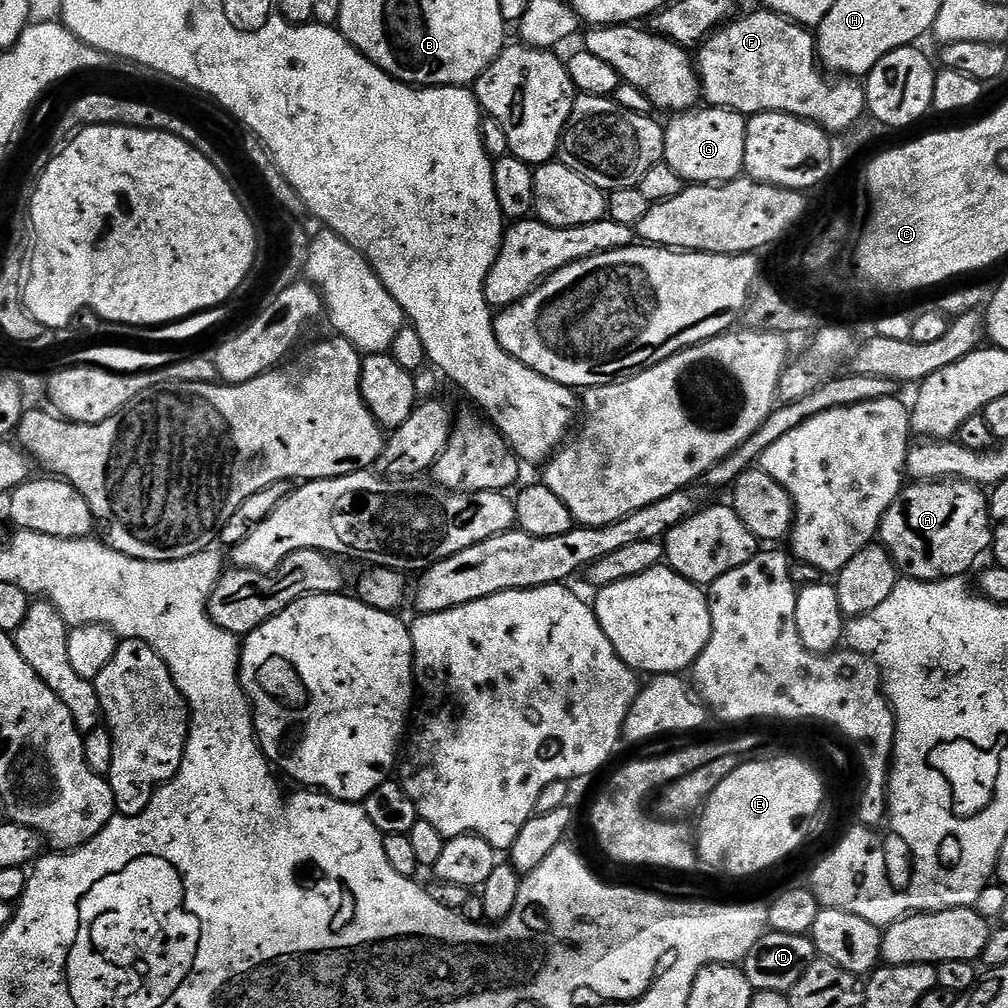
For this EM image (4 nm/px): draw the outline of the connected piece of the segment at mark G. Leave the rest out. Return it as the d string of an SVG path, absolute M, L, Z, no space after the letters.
M700 106L673 115L664 128L664 158L689 185L719 186L741 179L746 158L747 119L742 112L729 108Z

